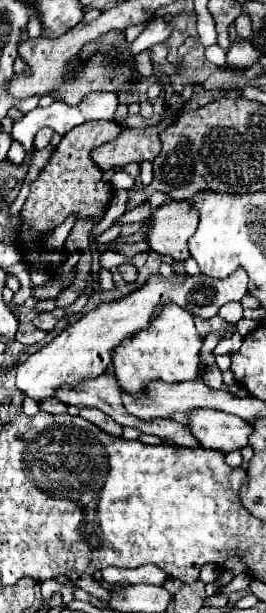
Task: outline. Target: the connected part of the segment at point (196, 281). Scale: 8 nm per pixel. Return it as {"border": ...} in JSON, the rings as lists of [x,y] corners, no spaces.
{"border":[[[235,271],[227,279],[211,279],[207,275],[187,275],[175,273],[173,277],[151,275],[143,287],[117,299],[99,303],[93,311],[83,315],[79,321],[61,331],[51,343],[43,345],[39,351],[31,353],[27,361],[17,365],[17,387],[31,399],[45,401],[53,397],[53,391],[63,385],[77,385],[83,379],[101,375],[111,363],[111,349],[123,339],[147,327],[153,311],[161,303],[177,303],[191,315],[211,319],[229,301],[239,301],[247,293],[247,273]]]}

